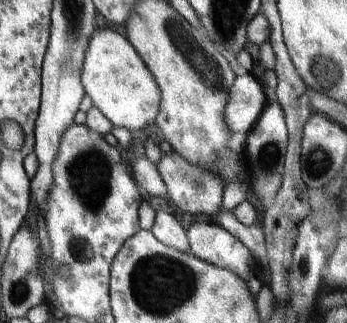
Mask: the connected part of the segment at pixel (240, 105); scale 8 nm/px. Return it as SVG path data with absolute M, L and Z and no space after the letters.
M252 72L237 77L231 85L223 118L231 133L248 133L267 106L264 86Z

